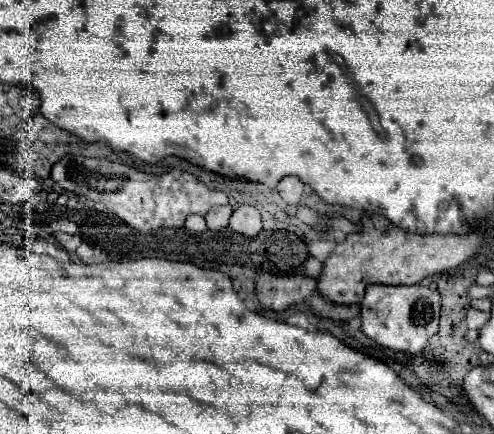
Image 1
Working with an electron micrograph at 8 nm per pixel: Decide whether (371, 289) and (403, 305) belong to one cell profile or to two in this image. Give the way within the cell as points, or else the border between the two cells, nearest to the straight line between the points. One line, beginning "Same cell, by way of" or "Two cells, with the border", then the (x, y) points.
Same cell, by way of (390, 290)

